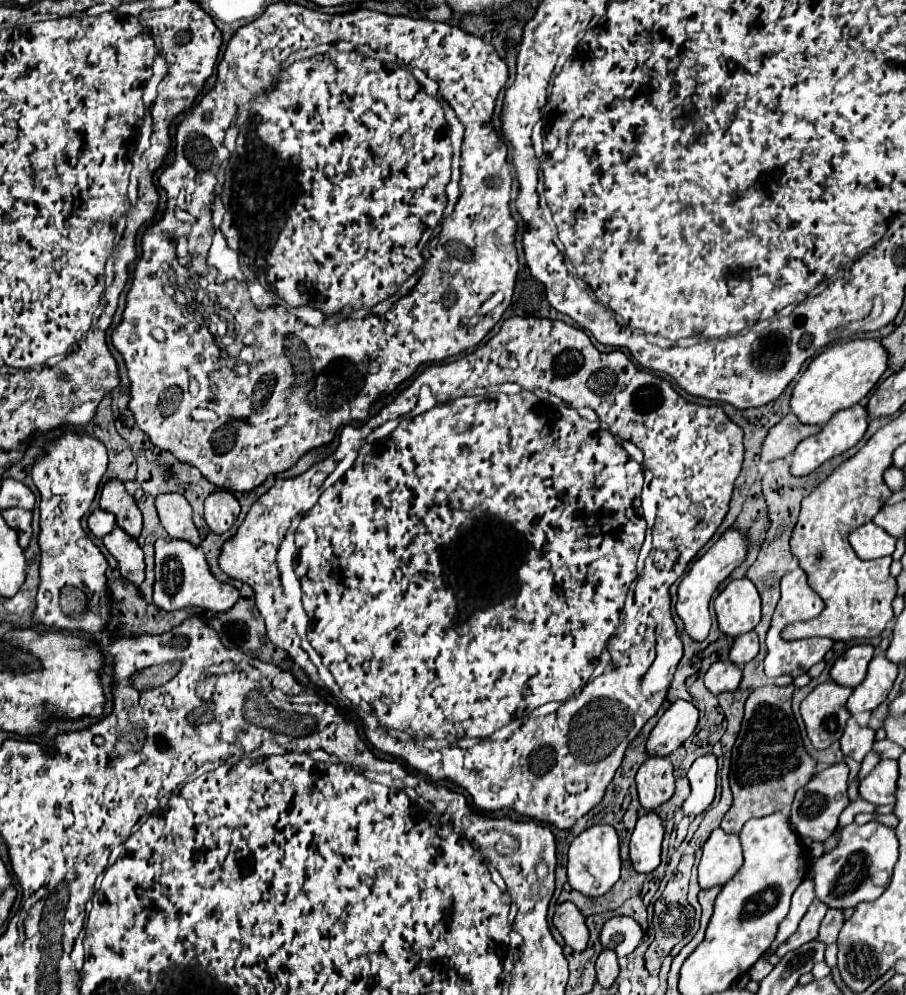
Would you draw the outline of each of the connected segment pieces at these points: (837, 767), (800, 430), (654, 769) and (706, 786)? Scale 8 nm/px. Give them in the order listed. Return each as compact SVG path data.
M837 762L837 764L831 764L829 768L821 770L819 774L815 774L815 778L811 778L811 782L807 782L807 786L797 790L795 800L793 800L793 808L791 808L791 822L795 824L795 828L801 836L811 838L813 842L825 842L835 832L839 814L849 804L847 776L849 776L847 764Z
M789 412L779 424L775 424L763 444L761 444L761 454L759 454L759 460L761 462L771 462L771 460L777 460L777 458L783 458L787 456L789 452L795 450L795 446L807 438L807 436L813 436L817 434L821 428L819 426L809 426L809 424L803 424L795 418L793 412Z
M659 756L647 758L637 770L635 782L641 806L645 810L655 810L673 796L675 790L673 764L669 762L669 758L659 758Z
M705 754L693 762L687 772L691 782L691 794L683 802L683 812L689 818L703 814L715 798L715 776L717 776L717 758L713 754Z

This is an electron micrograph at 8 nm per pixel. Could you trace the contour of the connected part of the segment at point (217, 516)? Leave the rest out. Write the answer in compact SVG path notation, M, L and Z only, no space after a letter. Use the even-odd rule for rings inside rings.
M217 490L205 500L205 522L215 534L227 532L239 516L239 502L231 492Z

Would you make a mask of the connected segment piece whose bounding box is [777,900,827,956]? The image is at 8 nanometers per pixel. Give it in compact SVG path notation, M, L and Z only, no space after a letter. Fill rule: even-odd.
M815 900L815 902L809 906L807 914L803 916L797 932L791 934L783 944L779 944L777 954L779 954L779 956L785 956L787 952L797 950L797 948L803 946L805 942L815 940L817 934L819 934L819 926L821 926L821 920L823 920L825 912L827 912L827 906L823 906L823 902L817 902L817 900Z

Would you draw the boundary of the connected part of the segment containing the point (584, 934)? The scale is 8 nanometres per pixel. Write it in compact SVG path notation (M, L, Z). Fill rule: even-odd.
M563 902L557 906L553 916L553 926L559 930L567 946L571 946L575 952L585 950L589 930L585 926L585 916L573 902Z

